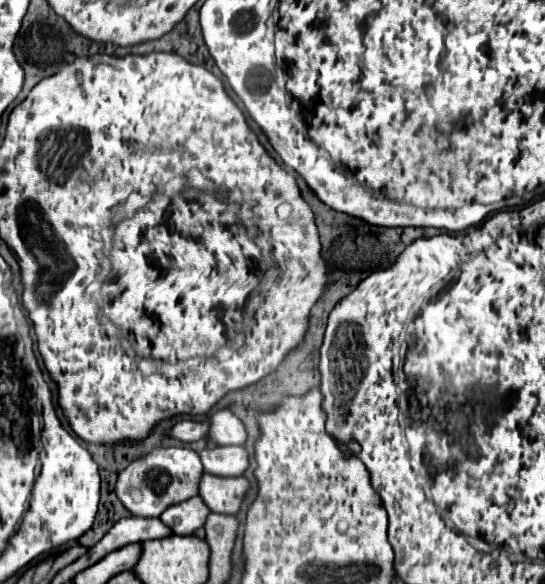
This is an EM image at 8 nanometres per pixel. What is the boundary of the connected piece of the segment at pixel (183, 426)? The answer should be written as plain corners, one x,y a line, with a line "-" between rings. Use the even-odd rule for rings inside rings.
181,420
177,422
171,430
169,430
169,436
171,438
177,438
181,442
197,442
199,438
207,436
209,428
207,428
207,422
193,422
193,420

